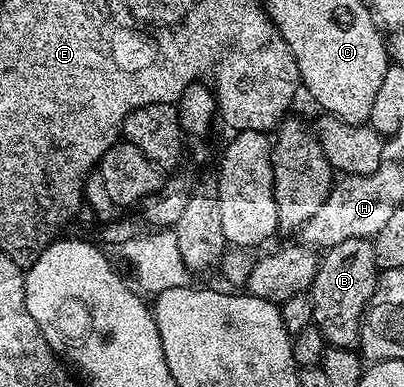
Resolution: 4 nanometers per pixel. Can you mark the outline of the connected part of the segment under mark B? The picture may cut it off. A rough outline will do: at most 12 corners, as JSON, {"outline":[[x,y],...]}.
{"outline":[[370,238],[324,250],[307,292],[330,346],[353,349],[377,289]]}

